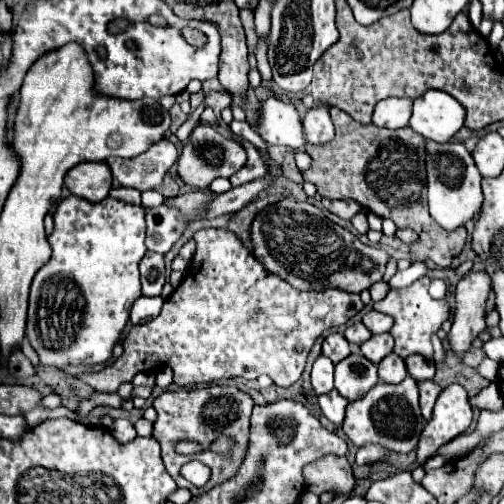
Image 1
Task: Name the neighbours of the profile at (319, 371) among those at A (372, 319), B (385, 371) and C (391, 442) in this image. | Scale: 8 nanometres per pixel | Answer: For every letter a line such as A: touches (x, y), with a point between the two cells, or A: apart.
A: apart
B: apart
C: apart

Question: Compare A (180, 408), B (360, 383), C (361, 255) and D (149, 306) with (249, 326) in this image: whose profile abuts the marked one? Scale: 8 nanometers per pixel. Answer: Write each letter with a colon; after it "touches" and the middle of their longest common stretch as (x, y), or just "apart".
A: touches (183, 387)
B: apart
C: touches (294, 286)
D: touches (152, 318)

